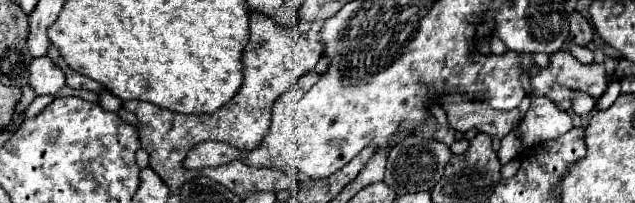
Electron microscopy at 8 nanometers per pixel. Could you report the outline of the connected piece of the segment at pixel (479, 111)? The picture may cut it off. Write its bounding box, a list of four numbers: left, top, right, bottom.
[444,97,520,139]

